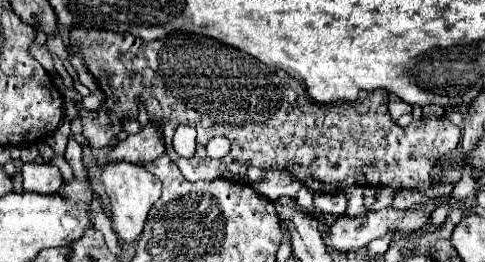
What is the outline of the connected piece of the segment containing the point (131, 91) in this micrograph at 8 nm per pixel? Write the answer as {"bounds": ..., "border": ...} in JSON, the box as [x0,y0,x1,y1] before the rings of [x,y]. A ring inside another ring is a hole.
{"bounds":[70,28,462,192],"border":[[[74,28],[70,40],[106,94],[104,106],[98,112],[80,112],[84,136],[88,136],[90,146],[108,146],[122,130],[122,118],[126,114],[138,116],[140,100],[152,120],[168,118],[166,126],[162,126],[166,154],[190,182],[216,180],[226,174],[242,176],[250,166],[256,166],[260,170],[290,170],[314,192],[342,192],[354,184],[390,186],[394,190],[428,190],[432,166],[460,144],[462,130],[446,116],[420,118],[404,128],[392,122],[386,90],[362,92],[354,104],[346,100],[318,104],[306,94],[302,82],[294,80],[288,72],[270,68],[254,56],[214,38],[172,32],[162,40],[144,42],[132,34]],[[142,70],[162,74],[150,80]],[[122,74],[126,76],[122,78]],[[154,80],[164,86],[154,88]],[[182,106],[186,106],[184,112]],[[178,124],[188,124],[198,132],[196,154],[192,158],[182,158],[172,148],[172,136]],[[212,136],[226,136],[232,142],[232,150],[226,158],[208,158],[206,144]]]}

